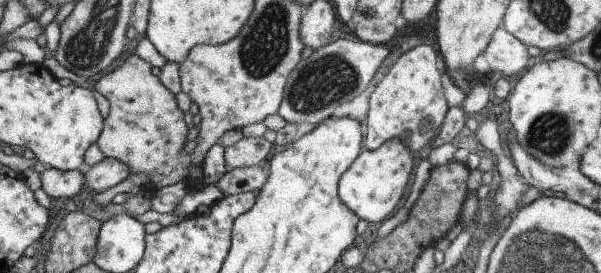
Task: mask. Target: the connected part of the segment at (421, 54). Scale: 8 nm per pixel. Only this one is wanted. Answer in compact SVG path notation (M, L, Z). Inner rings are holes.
M421 43L401 53L393 61L393 67L385 71L385 77L369 95L367 121L363 127L363 147L367 151L375 151L389 139L399 139L409 149L409 153L415 153L437 137L449 109L441 85L443 69L437 67L435 59L439 59L439 55L433 51L433 47Z

